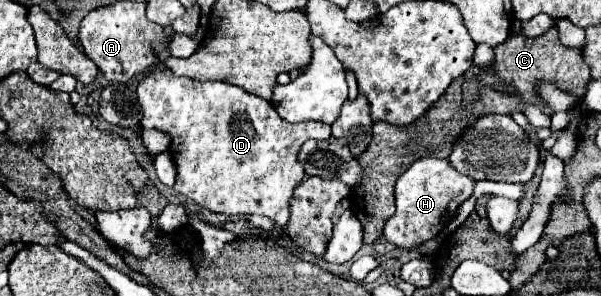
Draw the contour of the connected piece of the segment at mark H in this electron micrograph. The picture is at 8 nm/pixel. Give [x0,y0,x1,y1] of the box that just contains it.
[383,158,475,252]

